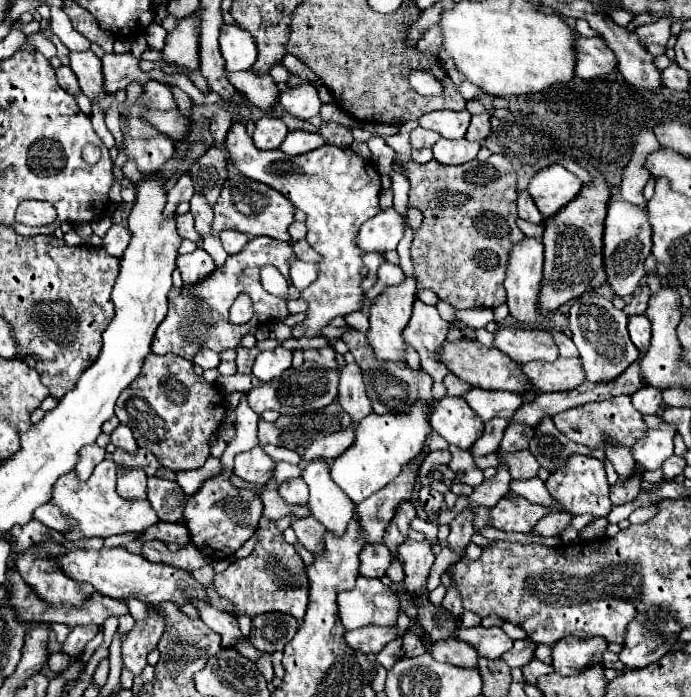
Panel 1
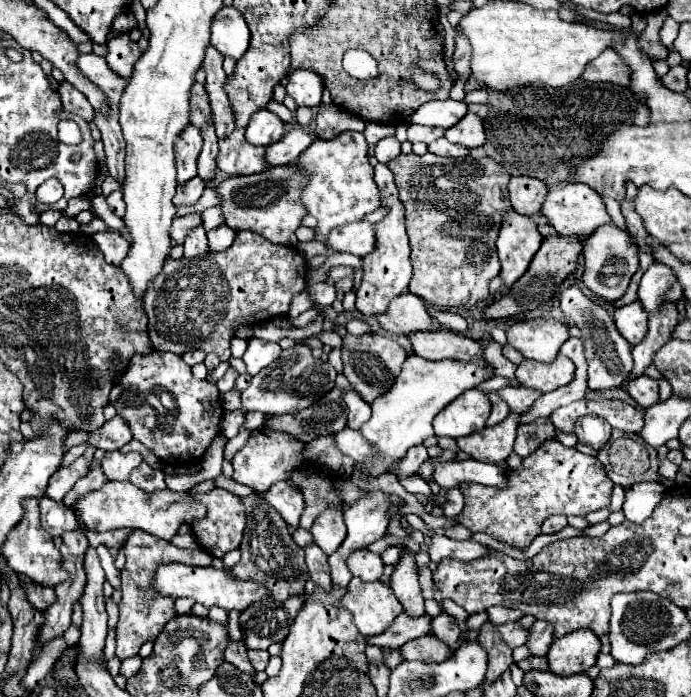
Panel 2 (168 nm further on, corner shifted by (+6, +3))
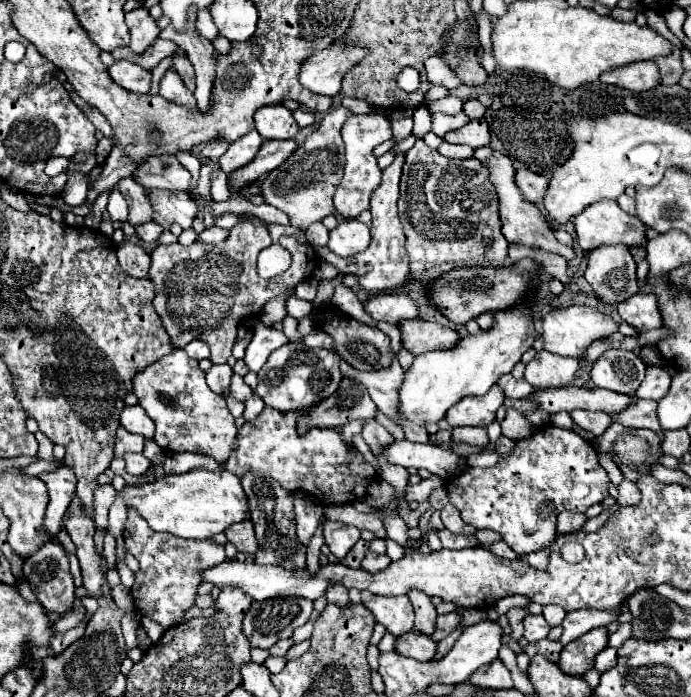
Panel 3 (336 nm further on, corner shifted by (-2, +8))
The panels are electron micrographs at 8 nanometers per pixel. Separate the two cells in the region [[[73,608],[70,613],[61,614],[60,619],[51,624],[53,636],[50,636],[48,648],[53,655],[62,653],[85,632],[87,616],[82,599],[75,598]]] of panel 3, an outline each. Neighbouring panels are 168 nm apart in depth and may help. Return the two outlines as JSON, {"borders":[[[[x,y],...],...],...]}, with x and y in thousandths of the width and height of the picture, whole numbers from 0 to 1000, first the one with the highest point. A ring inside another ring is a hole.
{"borders":[[[[109,858],[107,875],[101,879],[88,881],[90,884],[84,891],[74,895],[77,910],[93,908],[116,897],[117,892],[124,891],[123,872],[119,859]]],[[[124,891],[116,894],[110,900],[100,902],[93,908],[77,910],[72,912],[69,930],[75,933],[77,940],[85,940],[90,933],[96,933],[100,925],[113,918],[123,907]]]]}

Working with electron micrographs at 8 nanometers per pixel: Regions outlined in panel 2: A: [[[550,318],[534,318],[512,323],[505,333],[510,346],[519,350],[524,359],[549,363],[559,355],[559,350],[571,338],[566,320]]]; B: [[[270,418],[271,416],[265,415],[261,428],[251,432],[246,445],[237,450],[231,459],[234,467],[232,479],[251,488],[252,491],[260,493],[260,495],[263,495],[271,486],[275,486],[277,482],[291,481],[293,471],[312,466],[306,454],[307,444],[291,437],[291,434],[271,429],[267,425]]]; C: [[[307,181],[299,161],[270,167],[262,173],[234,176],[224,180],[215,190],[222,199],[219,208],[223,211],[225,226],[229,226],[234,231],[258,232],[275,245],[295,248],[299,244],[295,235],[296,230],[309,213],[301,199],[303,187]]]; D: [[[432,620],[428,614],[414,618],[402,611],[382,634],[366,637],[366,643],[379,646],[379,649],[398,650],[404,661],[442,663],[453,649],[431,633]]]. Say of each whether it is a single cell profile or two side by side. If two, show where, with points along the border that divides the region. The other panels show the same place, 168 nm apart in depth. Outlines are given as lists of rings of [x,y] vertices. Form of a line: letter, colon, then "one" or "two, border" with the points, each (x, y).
A: one
B: one
C: one
D: two, border (430, 633), (409, 639), (397, 649)

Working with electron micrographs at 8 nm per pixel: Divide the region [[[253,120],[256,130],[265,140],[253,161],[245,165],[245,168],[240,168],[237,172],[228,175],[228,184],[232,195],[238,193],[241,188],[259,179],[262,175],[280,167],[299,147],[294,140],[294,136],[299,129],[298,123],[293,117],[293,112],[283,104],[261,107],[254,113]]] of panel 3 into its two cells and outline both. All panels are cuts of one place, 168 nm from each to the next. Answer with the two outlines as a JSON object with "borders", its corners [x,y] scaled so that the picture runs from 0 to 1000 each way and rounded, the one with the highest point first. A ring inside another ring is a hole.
{"borders":[[[[410,149],[378,154],[368,162],[366,172],[384,201],[424,199],[433,185],[424,161]]],[[[425,198],[414,201],[382,201],[378,214],[375,214],[366,231],[355,237],[355,241],[347,241],[343,247],[330,251],[334,278],[344,277],[357,264],[405,240],[431,211]]]]}

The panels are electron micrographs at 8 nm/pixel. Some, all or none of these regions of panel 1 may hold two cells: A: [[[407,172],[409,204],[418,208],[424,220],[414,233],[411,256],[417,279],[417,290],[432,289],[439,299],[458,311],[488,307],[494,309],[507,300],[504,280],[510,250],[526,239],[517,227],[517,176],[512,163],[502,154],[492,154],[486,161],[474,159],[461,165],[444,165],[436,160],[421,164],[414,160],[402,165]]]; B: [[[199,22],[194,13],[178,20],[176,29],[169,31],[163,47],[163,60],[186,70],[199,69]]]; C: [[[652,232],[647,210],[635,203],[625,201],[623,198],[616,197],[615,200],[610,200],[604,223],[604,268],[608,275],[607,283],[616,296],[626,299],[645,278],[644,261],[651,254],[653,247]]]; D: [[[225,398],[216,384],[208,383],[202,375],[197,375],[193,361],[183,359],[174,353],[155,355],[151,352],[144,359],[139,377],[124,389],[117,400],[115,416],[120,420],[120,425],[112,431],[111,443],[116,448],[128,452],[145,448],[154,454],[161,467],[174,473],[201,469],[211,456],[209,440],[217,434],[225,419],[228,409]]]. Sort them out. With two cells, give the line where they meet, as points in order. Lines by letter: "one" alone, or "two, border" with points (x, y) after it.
A: one
B: one
C: one
D: two, border (120, 424), (125, 424), (131, 430), (139, 447)

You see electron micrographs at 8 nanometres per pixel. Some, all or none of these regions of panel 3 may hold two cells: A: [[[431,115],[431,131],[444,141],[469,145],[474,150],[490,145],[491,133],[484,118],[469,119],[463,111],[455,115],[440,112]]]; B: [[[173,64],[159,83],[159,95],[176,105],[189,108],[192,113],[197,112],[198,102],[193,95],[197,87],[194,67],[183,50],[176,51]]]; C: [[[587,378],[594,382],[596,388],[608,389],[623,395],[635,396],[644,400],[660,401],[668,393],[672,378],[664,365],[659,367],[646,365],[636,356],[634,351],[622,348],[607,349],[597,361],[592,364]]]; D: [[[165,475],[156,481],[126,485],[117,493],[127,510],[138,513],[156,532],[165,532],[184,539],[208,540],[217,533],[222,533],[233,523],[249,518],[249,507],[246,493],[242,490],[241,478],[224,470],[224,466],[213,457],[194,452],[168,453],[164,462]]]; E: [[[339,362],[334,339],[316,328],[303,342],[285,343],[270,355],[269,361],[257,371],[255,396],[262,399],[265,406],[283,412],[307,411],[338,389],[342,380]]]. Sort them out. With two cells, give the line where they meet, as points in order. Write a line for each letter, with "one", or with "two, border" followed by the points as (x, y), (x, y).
A: two, border (471, 120), (468, 120), (458, 128), (449, 130), (442, 137)
B: two, border (174, 67), (174, 71), (180, 77), (182, 83), (193, 93)
C: two, border (646, 367), (644, 377), (635, 389), (635, 395)
D: two, border (223, 470), (212, 472), (198, 467), (185, 472), (165, 474)
E: two, border (303, 341), (310, 347), (327, 348), (337, 354)

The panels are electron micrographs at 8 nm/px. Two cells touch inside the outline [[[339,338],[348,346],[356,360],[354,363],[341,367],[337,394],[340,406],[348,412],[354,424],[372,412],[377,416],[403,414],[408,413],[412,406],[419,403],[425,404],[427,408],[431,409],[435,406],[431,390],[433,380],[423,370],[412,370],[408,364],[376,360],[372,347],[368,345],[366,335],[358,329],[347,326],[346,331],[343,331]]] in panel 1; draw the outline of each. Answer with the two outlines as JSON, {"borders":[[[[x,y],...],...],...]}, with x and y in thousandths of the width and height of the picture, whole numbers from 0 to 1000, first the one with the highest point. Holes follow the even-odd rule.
{"borders":[[[[502,468],[501,475],[496,475],[491,485],[504,496],[507,506],[512,509],[514,519],[524,531],[530,562],[543,595],[590,593],[596,582],[606,578],[615,580],[618,585],[624,587],[630,582],[624,560],[627,545],[612,531],[596,531],[590,522],[544,516],[538,498],[533,495],[530,481],[518,472]]],[[[515,519],[493,527],[488,571],[512,608],[535,595],[540,585],[531,567],[524,531]]]]}

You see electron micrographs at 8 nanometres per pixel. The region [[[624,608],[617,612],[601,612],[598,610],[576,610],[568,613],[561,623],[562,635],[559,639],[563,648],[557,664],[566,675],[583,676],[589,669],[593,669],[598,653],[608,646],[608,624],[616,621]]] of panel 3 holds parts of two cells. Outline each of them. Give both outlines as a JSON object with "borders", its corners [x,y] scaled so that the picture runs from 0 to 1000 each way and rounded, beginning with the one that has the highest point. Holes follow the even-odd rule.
{"borders":[[[[903,872],[893,874],[893,878],[870,878],[865,875],[834,875],[822,879],[812,894],[813,911],[809,917],[815,927],[825,920],[832,920],[845,908],[854,907],[860,900],[877,900],[891,891]]],[[[860,900],[854,907],[815,927],[806,953],[819,968],[844,970],[858,960],[865,937],[880,927],[878,900]]]]}

